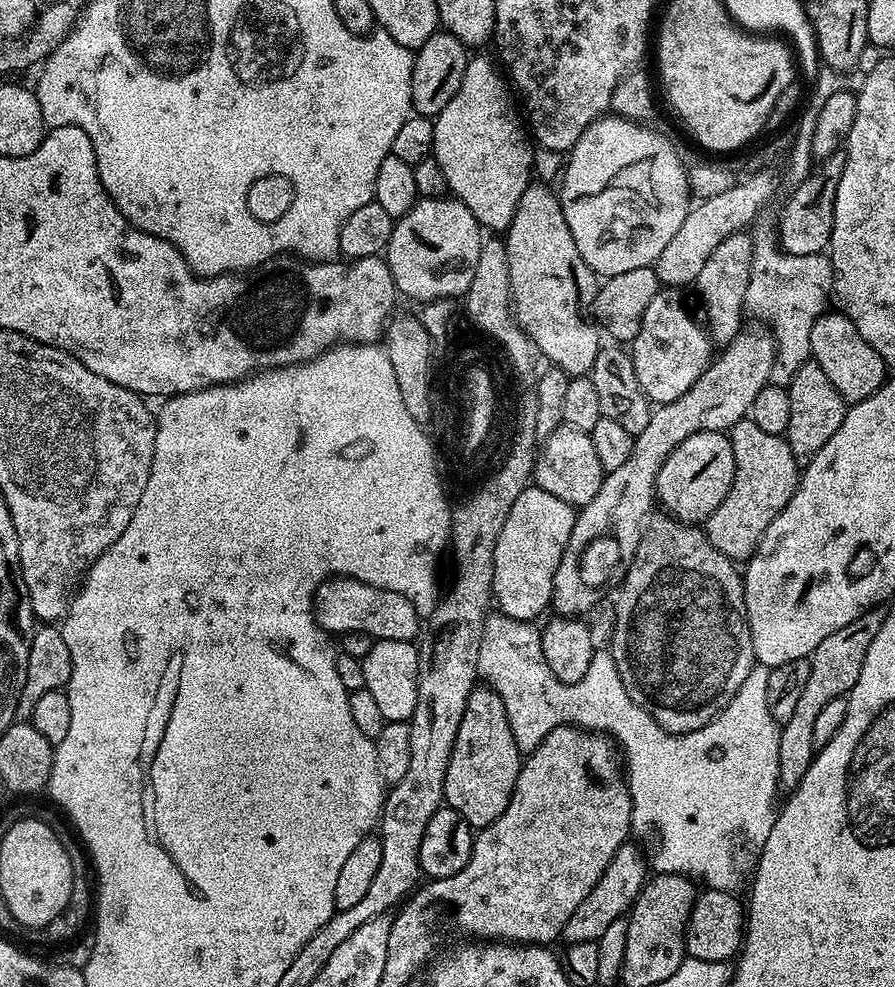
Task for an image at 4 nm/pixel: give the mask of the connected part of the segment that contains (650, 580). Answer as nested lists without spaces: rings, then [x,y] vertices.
[[[656,514],[647,521],[644,531],[640,533],[638,550],[630,562],[627,574],[624,575],[624,581],[615,589],[614,595],[616,595],[616,625],[612,628],[610,651],[618,666],[622,686],[626,686],[626,694],[630,694],[630,698],[634,698],[634,702],[638,702],[638,706],[642,706],[642,710],[646,710],[646,714],[650,714],[650,718],[654,718],[654,722],[658,722],[658,726],[668,732],[677,734],[693,732],[713,720],[727,706],[730,698],[738,694],[742,682],[746,682],[754,663],[752,639],[744,605],[744,581],[734,561],[709,542],[707,531],[703,527],[684,524],[667,514]]]

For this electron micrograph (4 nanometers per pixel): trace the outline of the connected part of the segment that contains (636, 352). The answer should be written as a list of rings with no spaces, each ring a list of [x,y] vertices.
[[[661,287],[660,292],[650,298],[650,306],[646,306],[646,314],[642,314],[642,326],[630,341],[634,374],[638,374],[638,382],[653,405],[682,398],[714,359],[714,341],[707,327],[692,317],[683,294],[679,287]]]

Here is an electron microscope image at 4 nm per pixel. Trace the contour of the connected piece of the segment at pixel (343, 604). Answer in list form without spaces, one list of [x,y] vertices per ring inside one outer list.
[[[348,576],[329,578],[321,584],[316,591],[314,615],[320,627],[329,634],[362,630],[362,634],[370,634],[373,641],[415,641],[422,632],[422,617],[406,597],[388,589],[364,584],[360,580],[351,580]]]

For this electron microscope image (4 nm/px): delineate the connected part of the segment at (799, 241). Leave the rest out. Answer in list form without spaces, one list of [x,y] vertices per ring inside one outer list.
[[[837,150],[830,153],[820,162],[819,170],[815,169],[801,183],[793,187],[794,191],[787,200],[776,223],[778,242],[783,251],[790,255],[808,256],[823,253],[832,240],[832,227],[834,226],[834,198],[838,194],[838,178],[842,178],[842,170],[846,166],[843,151]]]

